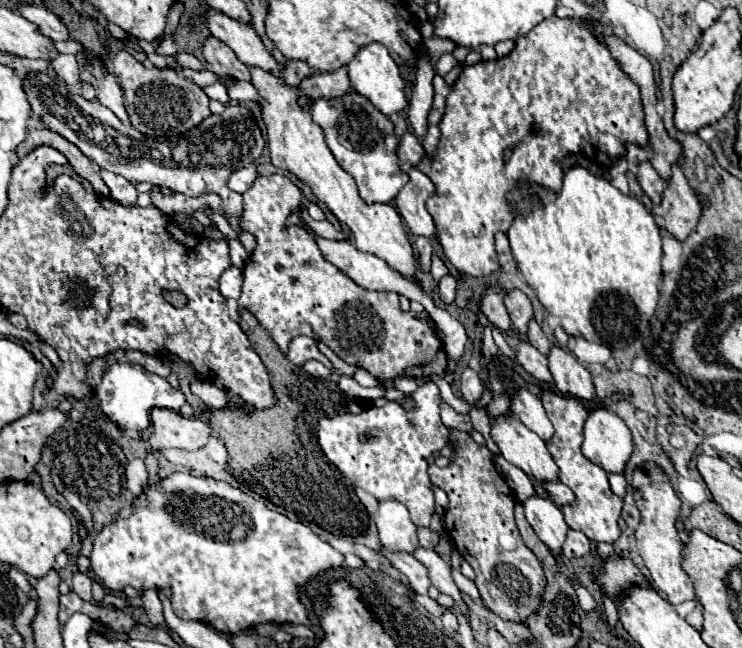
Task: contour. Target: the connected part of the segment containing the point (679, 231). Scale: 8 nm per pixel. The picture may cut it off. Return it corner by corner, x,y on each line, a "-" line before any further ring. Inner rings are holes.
672,165
672,175
666,183
660,205
654,205
650,201
648,209
652,209
652,213
664,217
664,221
666,221
664,229
680,241
684,241
688,237
688,233
696,227
696,221
700,219
700,211
702,211
696,193
690,189
690,185
678,165

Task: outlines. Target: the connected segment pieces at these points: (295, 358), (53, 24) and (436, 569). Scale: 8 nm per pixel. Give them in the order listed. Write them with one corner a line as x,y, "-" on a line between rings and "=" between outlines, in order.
294,337
294,339
290,341
288,359
290,359
294,365
302,365
302,363
308,361
308,359
322,361
324,365
328,363
328,359
318,351
316,341
314,341
312,337
=
20,3
14,9
14,13
20,13
24,19
28,19
30,23
34,23
44,37
54,39
54,41
60,41
60,39
62,41
68,41
68,29
48,9
36,7
36,5
30,5
30,3
=
416,547
412,551
412,557
418,559
426,569
428,569
428,577
432,581
432,585
440,591
440,593
446,593
450,595
456,603
462,603
462,597
460,597
460,591
450,575
450,565
446,565
438,555
436,551
432,549
424,549
424,547

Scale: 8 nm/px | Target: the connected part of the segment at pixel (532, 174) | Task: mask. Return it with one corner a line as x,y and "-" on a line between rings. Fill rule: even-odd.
558,17
544,19
536,29
518,37
510,55
466,65
446,99
440,133
434,155
424,155
416,167
436,185
436,193
426,201
426,209
434,219
436,237
446,259
460,273
472,277
490,275
500,267
494,251
494,233
508,231
512,223
514,213
506,201
506,193
518,181
532,181
560,191
560,159
564,155
582,153
598,165
610,167
618,157
624,157
624,141
638,145
648,141
638,87
622,73
608,49
596,41
580,19
-
532,123
540,127
534,135
530,135
-
506,147
514,147
508,157
504,153

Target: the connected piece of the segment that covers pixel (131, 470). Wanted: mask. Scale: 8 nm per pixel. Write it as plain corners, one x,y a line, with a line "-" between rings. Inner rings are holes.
132,459
125,466
126,489
132,498
138,496
148,487
148,472
142,459

